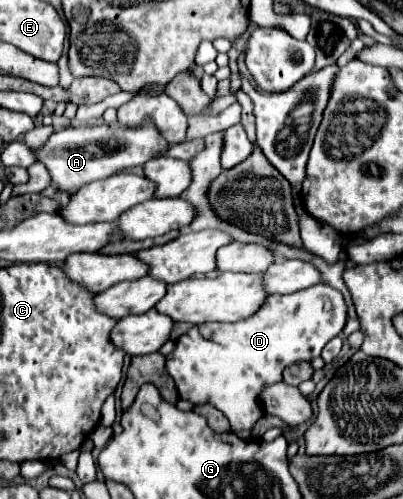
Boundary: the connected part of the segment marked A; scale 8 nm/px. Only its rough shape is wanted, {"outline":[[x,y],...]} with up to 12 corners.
{"outline":[[146,121],[54,131],[36,157],[54,187],[140,167],[168,143]]}

